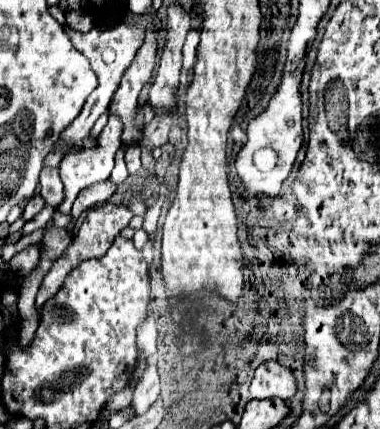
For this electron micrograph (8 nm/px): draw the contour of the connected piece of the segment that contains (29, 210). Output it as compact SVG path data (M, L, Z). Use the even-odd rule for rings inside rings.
M33 195L33 197L29 199L29 203L25 205L25 209L23 209L23 219L25 219L25 221L31 221L43 207L45 207L45 203L41 201L41 195Z

